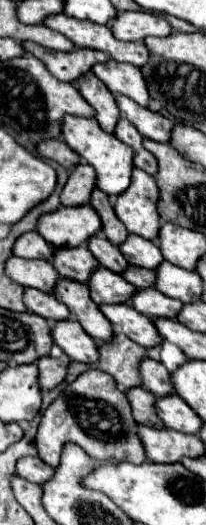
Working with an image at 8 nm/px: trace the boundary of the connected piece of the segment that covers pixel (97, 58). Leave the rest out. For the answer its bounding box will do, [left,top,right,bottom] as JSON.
[22,41,110,83]

